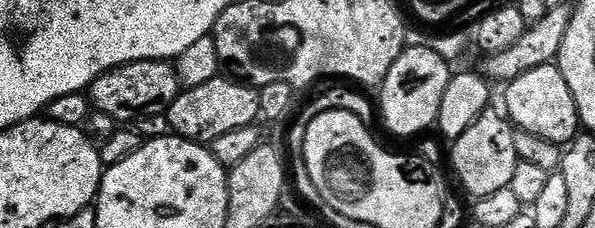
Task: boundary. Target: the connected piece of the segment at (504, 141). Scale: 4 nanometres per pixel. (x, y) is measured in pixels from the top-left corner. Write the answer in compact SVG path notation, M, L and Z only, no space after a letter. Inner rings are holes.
M489 109L484 112L462 137L451 144L452 167L460 178L460 183L472 194L472 197L498 193L498 189L506 189L510 185L510 177L514 177L514 169L518 162L514 153L513 124L499 110Z

